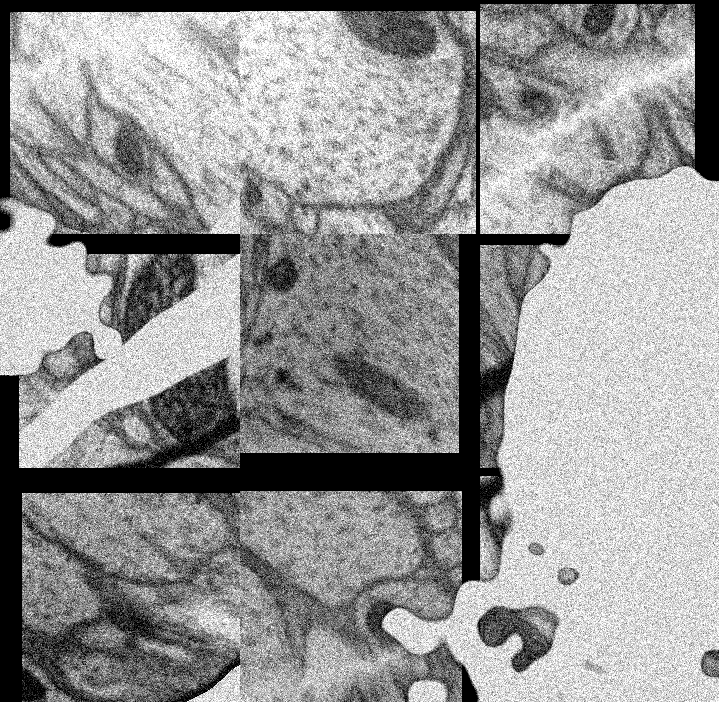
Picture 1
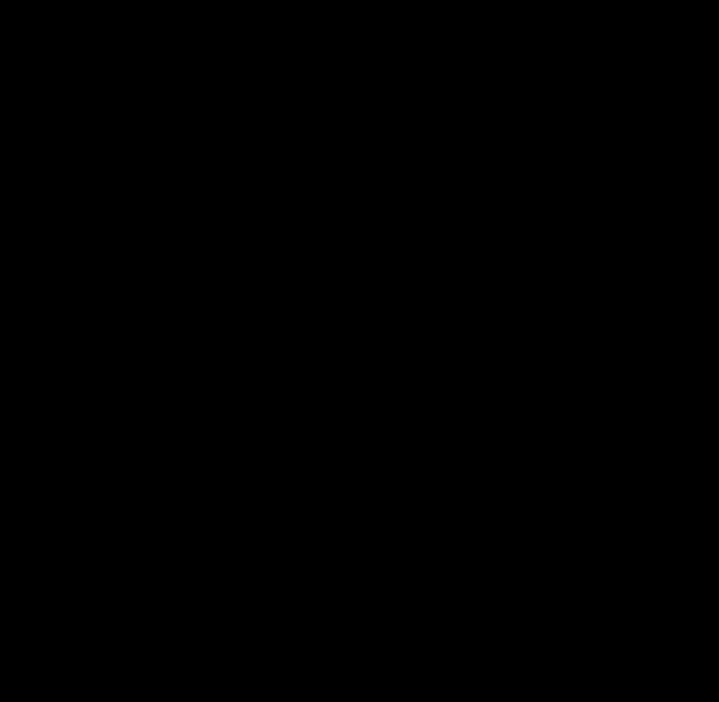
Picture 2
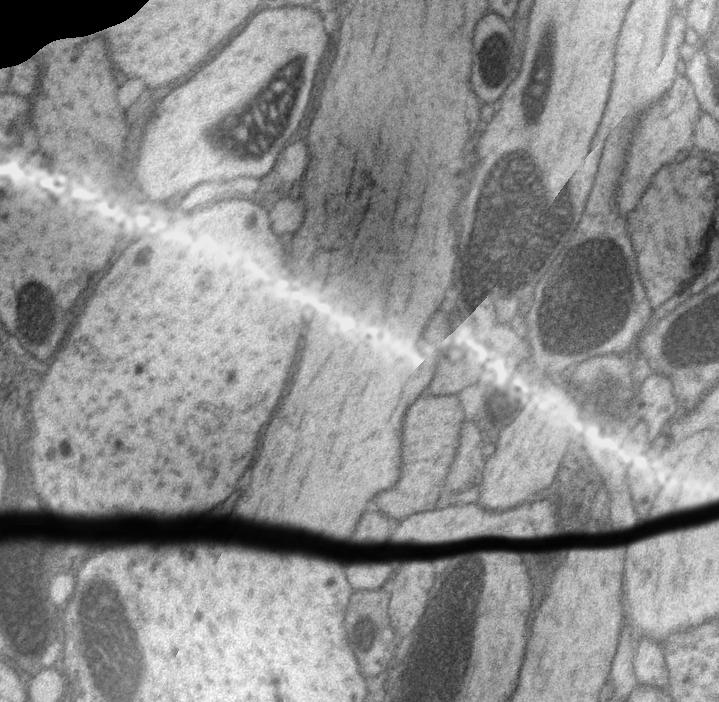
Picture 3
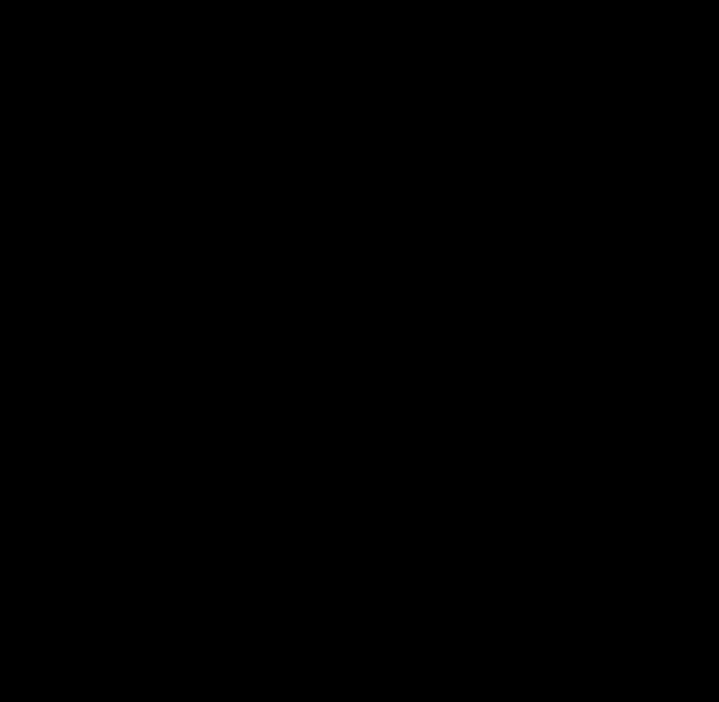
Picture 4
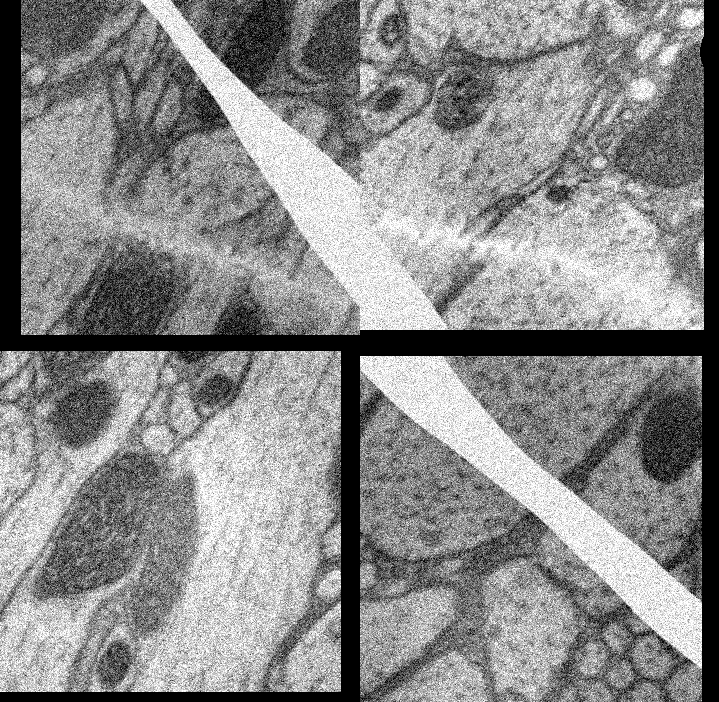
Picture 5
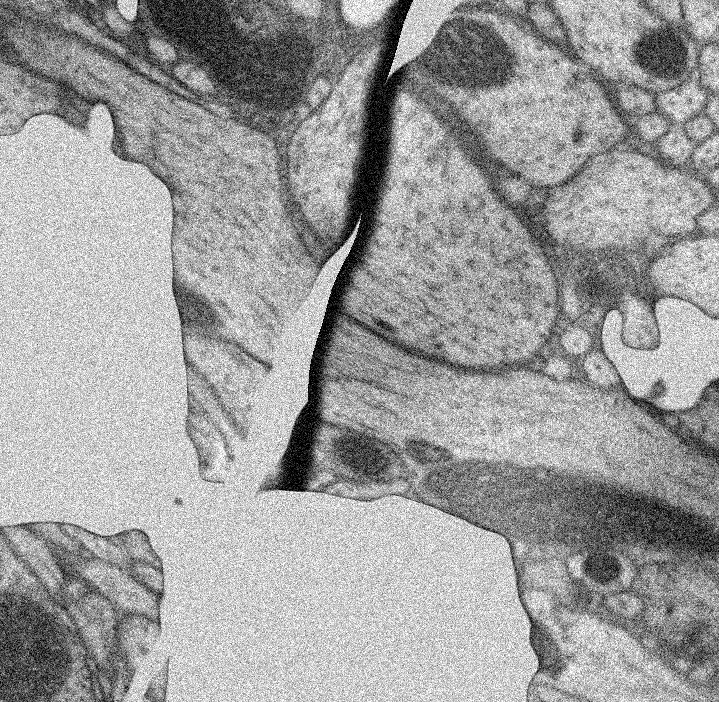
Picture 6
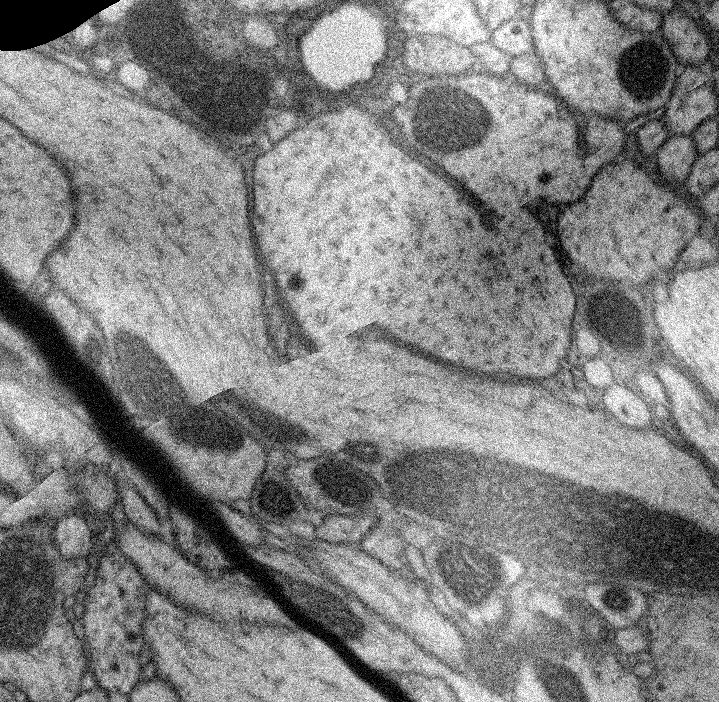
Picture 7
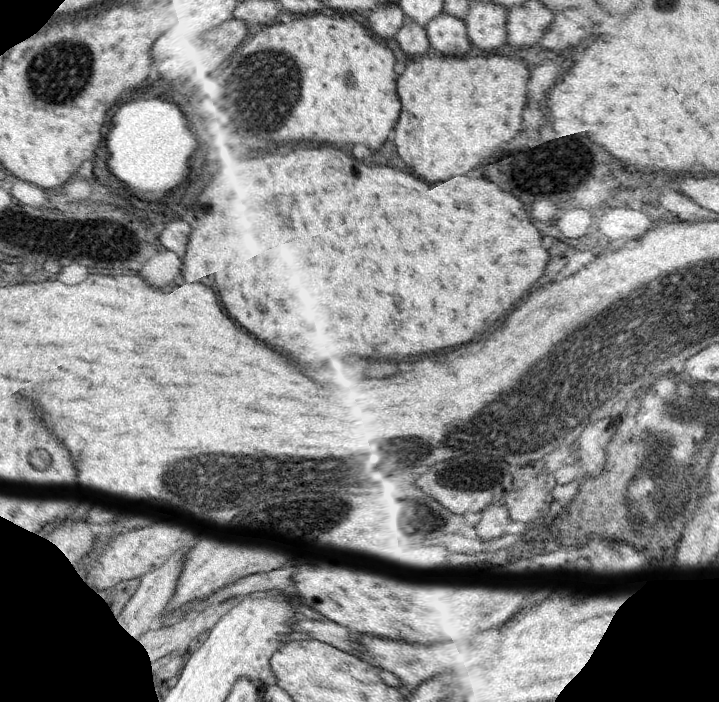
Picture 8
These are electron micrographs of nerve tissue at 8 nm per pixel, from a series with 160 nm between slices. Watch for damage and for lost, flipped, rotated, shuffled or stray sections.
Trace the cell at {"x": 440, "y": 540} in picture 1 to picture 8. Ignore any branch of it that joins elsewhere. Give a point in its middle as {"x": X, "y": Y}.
{"x": 447, "y": 34}

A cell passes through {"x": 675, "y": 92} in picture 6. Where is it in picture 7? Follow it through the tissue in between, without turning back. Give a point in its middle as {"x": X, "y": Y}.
{"x": 686, "y": 110}

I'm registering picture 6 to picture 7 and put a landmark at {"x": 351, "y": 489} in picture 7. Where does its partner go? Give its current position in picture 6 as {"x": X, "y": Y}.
{"x": 385, "y": 475}

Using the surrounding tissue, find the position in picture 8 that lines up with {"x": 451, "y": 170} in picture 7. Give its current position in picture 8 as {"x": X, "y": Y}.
{"x": 301, "y": 123}

